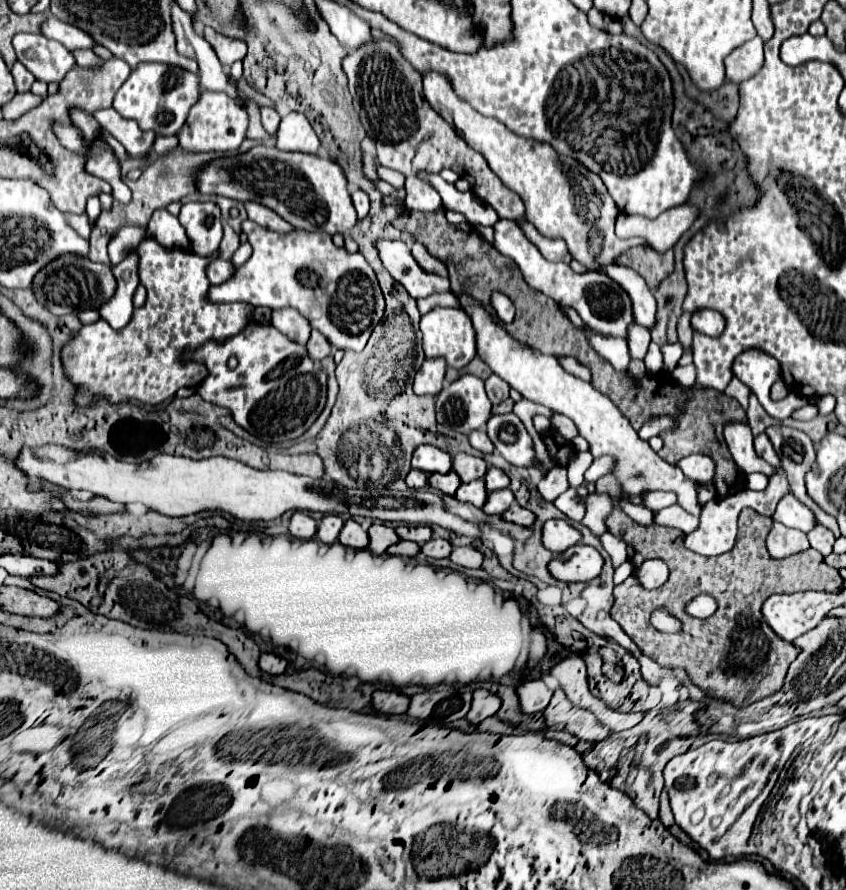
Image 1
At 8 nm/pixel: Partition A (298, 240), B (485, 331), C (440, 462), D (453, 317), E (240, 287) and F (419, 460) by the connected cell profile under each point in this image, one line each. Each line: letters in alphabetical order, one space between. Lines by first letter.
A E
B
C F
D

